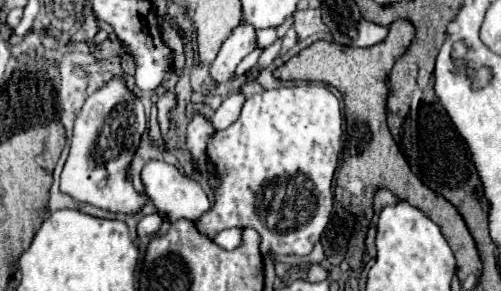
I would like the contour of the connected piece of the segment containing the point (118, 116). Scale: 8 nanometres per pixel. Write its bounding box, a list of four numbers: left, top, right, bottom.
[60,78,146,212]

